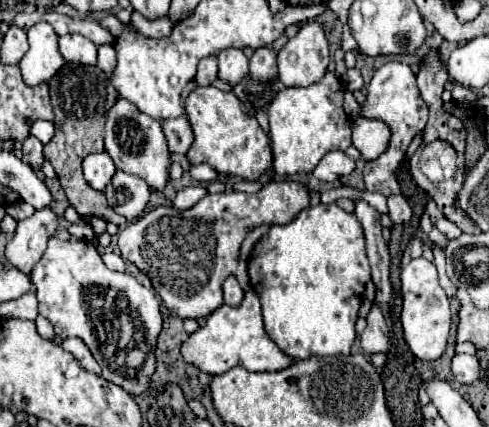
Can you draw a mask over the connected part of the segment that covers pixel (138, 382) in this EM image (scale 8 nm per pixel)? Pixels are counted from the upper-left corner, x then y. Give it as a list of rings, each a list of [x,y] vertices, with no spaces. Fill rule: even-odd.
[[[57,237],[49,239],[49,245],[47,245],[43,257],[33,267],[33,271],[31,271],[31,283],[37,289],[39,313],[53,323],[55,333],[61,335],[63,339],[67,339],[67,337],[79,337],[79,339],[83,339],[83,343],[91,349],[91,353],[95,355],[97,363],[101,365],[101,369],[103,369],[101,375],[107,381],[123,387],[131,395],[141,395],[147,389],[149,377],[155,371],[153,349],[155,349],[157,335],[161,331],[159,297],[153,291],[145,289],[129,273],[117,273],[117,271],[107,269],[103,265],[103,261],[101,261],[99,251],[91,243],[81,241],[81,239],[59,241]],[[119,293],[123,297],[127,297],[129,307],[133,307],[139,313],[141,323],[145,327],[147,345],[149,345],[149,353],[147,353],[145,361],[141,363],[141,367],[133,375],[117,371],[115,367],[111,367],[113,361],[109,361],[109,309],[115,309],[113,301],[117,299]]]

